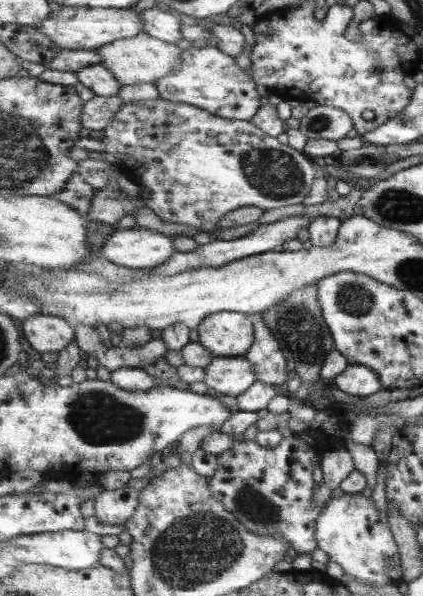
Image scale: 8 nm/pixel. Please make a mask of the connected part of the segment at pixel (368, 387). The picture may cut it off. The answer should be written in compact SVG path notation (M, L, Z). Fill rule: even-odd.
M350 365L333 381L333 384L340 390L357 397L370 396L376 394L378 390L384 390L376 371L363 365Z

